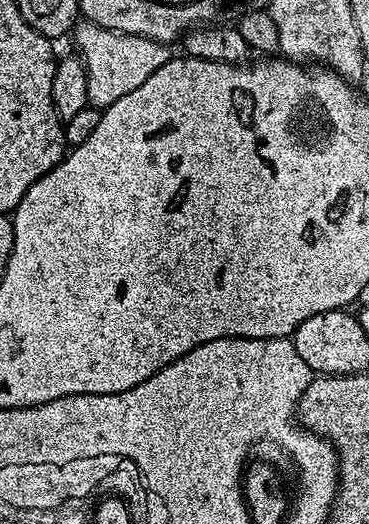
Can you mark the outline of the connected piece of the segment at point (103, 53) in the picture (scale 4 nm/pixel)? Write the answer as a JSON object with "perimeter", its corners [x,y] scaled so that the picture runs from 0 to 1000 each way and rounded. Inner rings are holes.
{"perimeter":[[[241,42],[214,44],[198,55],[198,69],[211,82],[209,97],[233,120],[241,204],[268,210],[304,202],[304,195],[325,195],[325,187],[336,187],[336,179],[358,179],[369,164],[390,164],[390,156],[401,156],[401,149],[412,149],[412,141],[423,141],[423,134],[434,134],[434,126],[466,111],[463,94],[447,84],[358,65],[306,61]]]}

